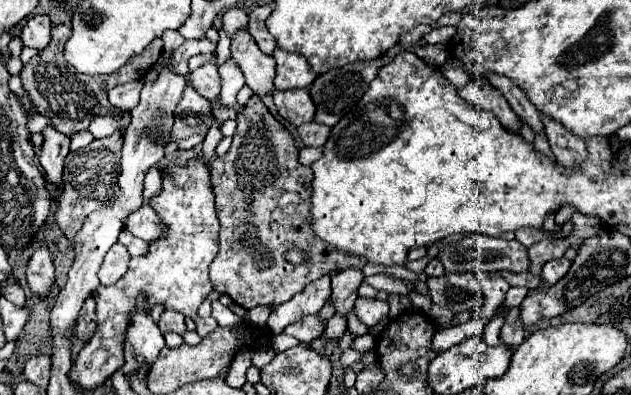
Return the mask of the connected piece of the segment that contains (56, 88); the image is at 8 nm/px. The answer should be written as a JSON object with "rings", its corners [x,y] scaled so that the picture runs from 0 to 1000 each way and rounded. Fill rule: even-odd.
{"rings":[[[105,61],[82,66],[79,111],[67,132],[60,132],[32,182],[35,223],[51,248],[57,278],[67,294],[73,294],[92,334],[98,334],[105,344],[127,334],[127,329],[139,329],[139,314],[146,309],[149,294],[181,289],[184,278],[171,258],[171,228],[181,223],[181,213],[200,213],[200,208],[212,208],[216,197],[231,192],[231,182],[254,147],[257,116],[260,116],[257,96],[250,96],[250,101],[244,101],[244,111],[238,111],[238,122],[231,122],[231,132],[225,132],[225,142],[212,142],[212,152],[206,152],[206,162],[197,162],[193,182],[181,182],[174,192],[136,192],[127,182],[117,182],[98,137],[101,111],[111,96],[111,81],[114,81],[111,61],[108,66]],[[225,172],[228,172],[228,187],[225,187]]]}

